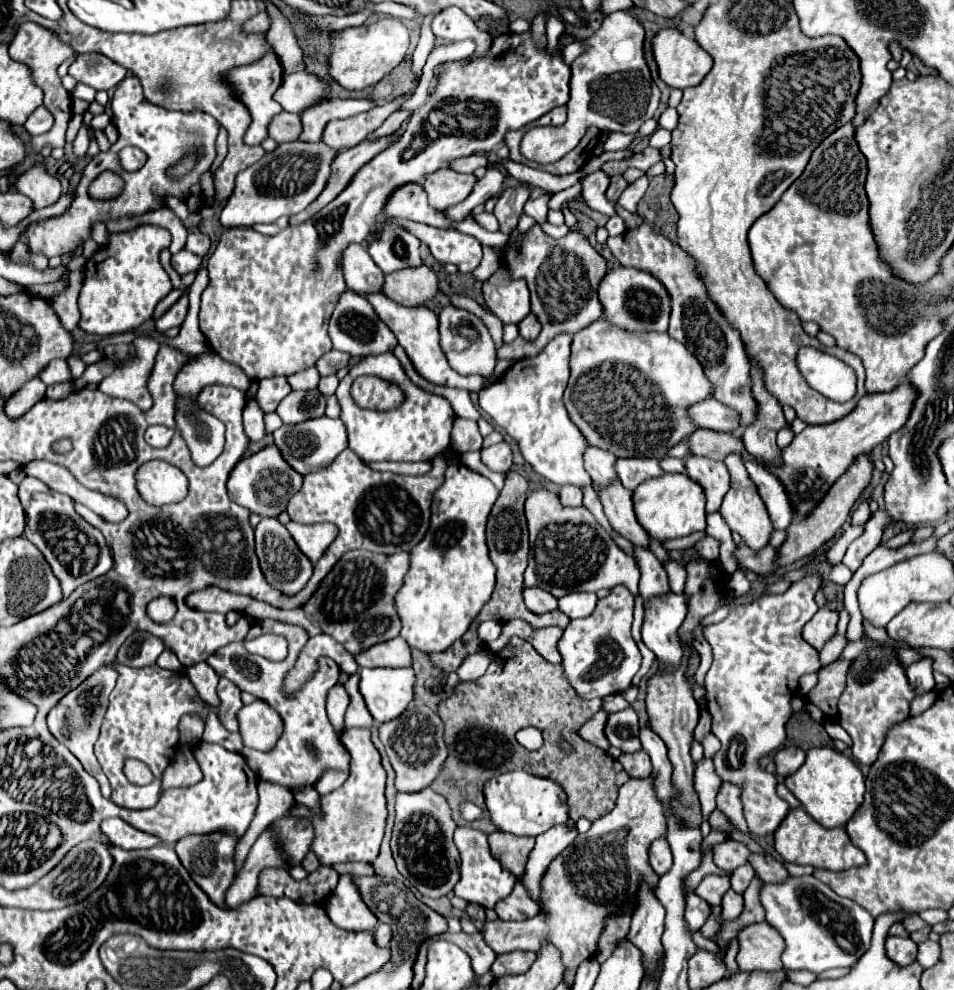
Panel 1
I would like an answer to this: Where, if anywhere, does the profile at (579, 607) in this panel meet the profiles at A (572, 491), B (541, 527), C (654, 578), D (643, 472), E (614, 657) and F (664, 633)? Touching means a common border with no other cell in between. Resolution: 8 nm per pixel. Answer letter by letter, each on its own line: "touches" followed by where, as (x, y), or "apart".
A: apart
B: touches (576, 591)
C: apart
D: apart
E: touches (586, 616)
F: apart

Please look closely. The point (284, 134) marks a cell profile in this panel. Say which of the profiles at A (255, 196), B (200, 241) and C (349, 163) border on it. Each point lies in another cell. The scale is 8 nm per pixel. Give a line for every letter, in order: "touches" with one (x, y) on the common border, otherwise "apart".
A: touches (288, 142)
B: apart
C: apart

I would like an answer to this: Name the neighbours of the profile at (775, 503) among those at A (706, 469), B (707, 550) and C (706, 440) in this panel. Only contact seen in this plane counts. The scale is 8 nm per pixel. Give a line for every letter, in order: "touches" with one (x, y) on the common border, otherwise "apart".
A: apart
B: apart
C: touches (752, 461)

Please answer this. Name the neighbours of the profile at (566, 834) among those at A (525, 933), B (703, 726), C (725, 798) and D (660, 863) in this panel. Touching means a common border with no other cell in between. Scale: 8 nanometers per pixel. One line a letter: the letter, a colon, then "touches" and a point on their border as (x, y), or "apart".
A: touches (549, 865)
B: apart
C: apart
D: apart

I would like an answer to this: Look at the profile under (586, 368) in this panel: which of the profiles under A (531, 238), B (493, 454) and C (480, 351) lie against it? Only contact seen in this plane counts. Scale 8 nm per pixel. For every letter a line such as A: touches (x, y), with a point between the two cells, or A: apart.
A: touches (587, 325)
B: apart
C: apart

